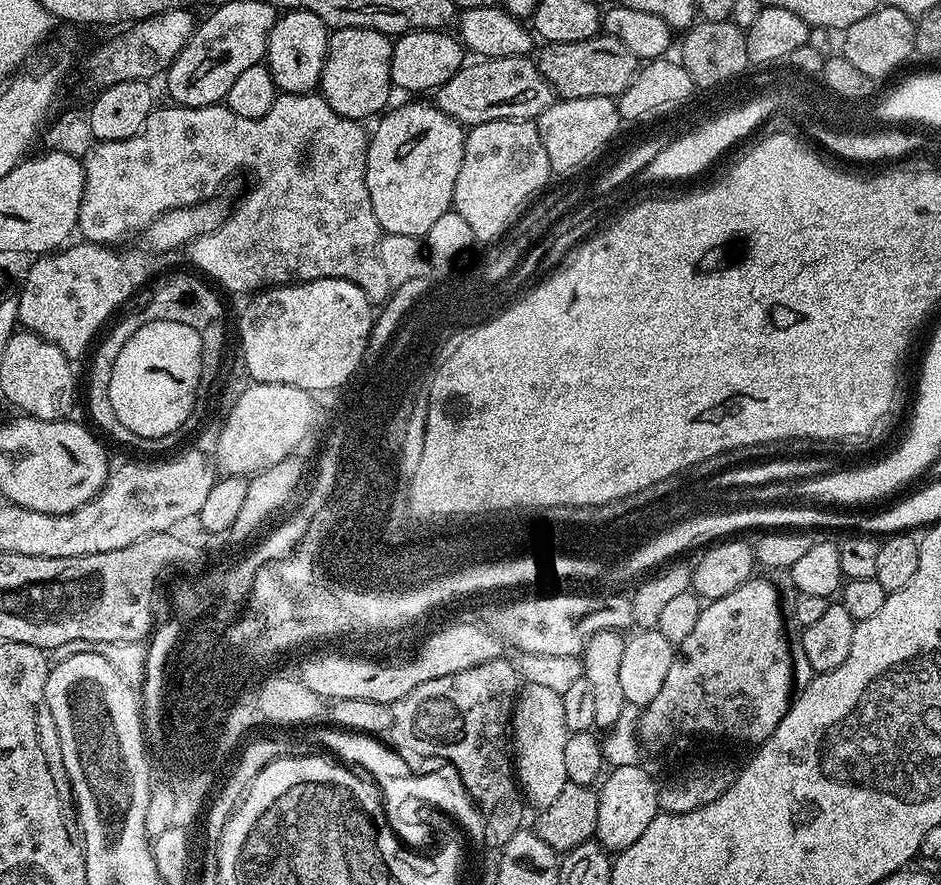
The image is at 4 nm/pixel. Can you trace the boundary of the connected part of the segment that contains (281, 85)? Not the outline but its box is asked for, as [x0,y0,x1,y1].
[266,12,330,93]

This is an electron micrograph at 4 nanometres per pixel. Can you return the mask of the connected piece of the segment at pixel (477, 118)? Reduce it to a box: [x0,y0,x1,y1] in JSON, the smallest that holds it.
[434,56,554,126]

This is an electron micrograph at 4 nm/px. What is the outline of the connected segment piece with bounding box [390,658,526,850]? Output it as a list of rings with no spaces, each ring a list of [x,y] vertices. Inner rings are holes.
[[[497,658],[474,666],[470,670],[458,670],[458,674],[446,674],[442,678],[434,678],[434,682],[424,682],[406,694],[406,698],[398,698],[390,707],[392,709],[392,727],[390,744],[395,752],[409,761],[436,760],[453,767],[461,776],[485,824],[484,841],[493,850],[499,850],[522,830],[520,824],[524,820],[526,801],[520,791],[516,778],[513,757],[510,755],[510,721],[512,706],[516,703],[518,691],[518,668],[505,658]]]

